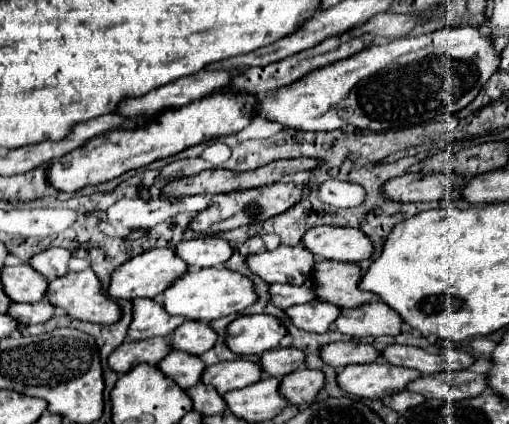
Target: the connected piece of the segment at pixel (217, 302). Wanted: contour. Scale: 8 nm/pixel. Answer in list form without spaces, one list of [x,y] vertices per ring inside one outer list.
[[[213,267],[213,269],[197,269],[197,271],[187,271],[179,281],[173,281],[165,291],[163,291],[163,301],[161,305],[169,315],[181,315],[187,321],[201,321],[209,323],[219,317],[227,317],[233,313],[241,313],[251,303],[255,303],[257,295],[253,293],[253,285],[247,277],[241,273],[229,271],[225,267]]]

